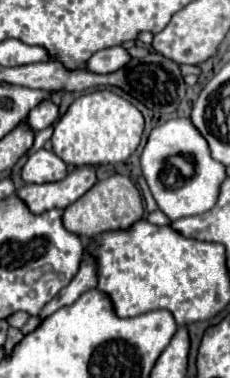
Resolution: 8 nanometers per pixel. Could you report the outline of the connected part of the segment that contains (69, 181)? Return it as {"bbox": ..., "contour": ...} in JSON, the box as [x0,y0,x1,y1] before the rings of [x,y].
{"bbox":[16,168,96,214],"contour":[[[76,168],[60,182],[48,184],[24,184],[16,190],[16,196],[28,206],[32,214],[42,214],[46,210],[64,210],[74,204],[82,194],[86,194],[96,184],[94,168]]]}

